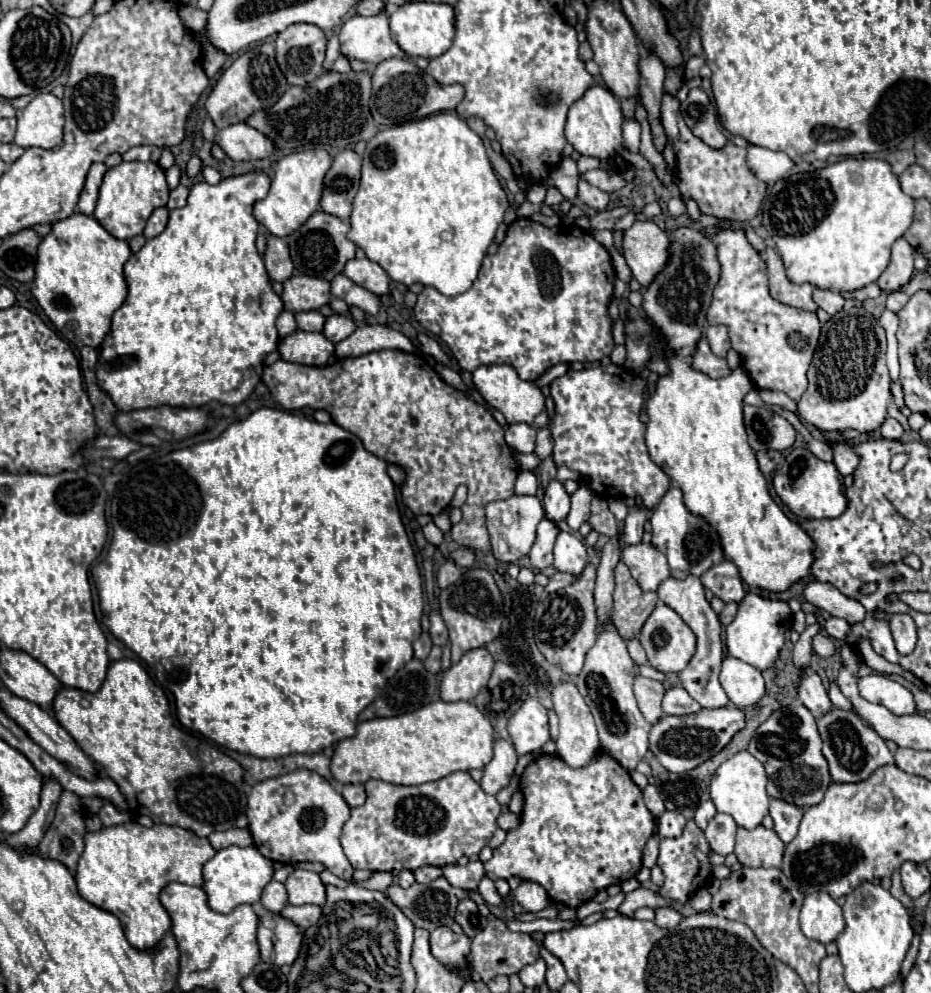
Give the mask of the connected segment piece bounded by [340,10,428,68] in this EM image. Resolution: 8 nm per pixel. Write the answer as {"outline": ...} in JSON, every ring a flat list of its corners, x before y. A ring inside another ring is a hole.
{"outline":[[382,10,376,16,352,16,340,30,340,46,344,56,358,58,362,62,380,64,388,58,406,58,418,68,426,68,426,58,410,58,388,34,388,12]]}

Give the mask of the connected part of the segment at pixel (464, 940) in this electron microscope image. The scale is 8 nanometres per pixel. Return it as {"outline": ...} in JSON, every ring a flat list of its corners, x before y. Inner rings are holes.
{"outline":[[440,926,430,934,432,954,448,968,460,968,468,962,470,938,466,934,456,934,448,926]]}

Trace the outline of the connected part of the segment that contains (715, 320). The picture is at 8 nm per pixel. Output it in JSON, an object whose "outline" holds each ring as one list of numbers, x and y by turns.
{"outline":[[742,228,718,232,712,240,718,246,722,276,714,288,708,324,726,324,730,328,732,348,740,354,742,370,754,388,780,390,798,402,806,390,806,372,820,338,816,314,786,306,768,294,766,264,746,240]]}

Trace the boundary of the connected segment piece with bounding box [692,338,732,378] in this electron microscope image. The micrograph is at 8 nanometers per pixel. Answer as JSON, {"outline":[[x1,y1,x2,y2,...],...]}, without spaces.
{"outline":[[706,338,700,340,698,348,696,348,696,356,694,356,694,362,692,366,704,374,708,374,710,378,724,378,728,376,732,370,728,368,728,362,716,354,712,354,712,350,708,348,708,342]]}

